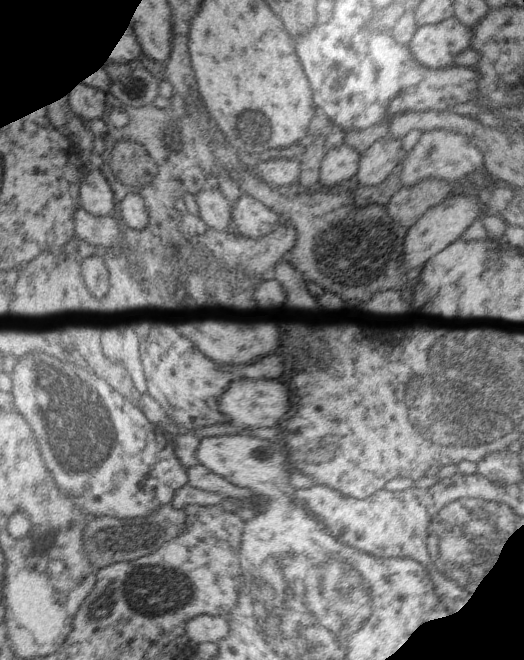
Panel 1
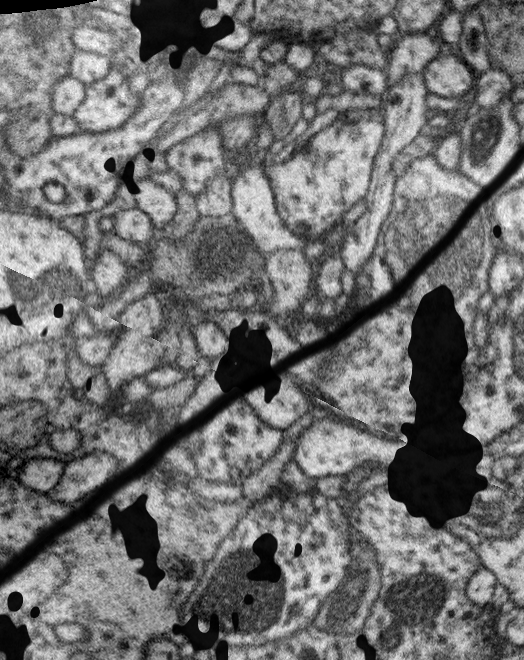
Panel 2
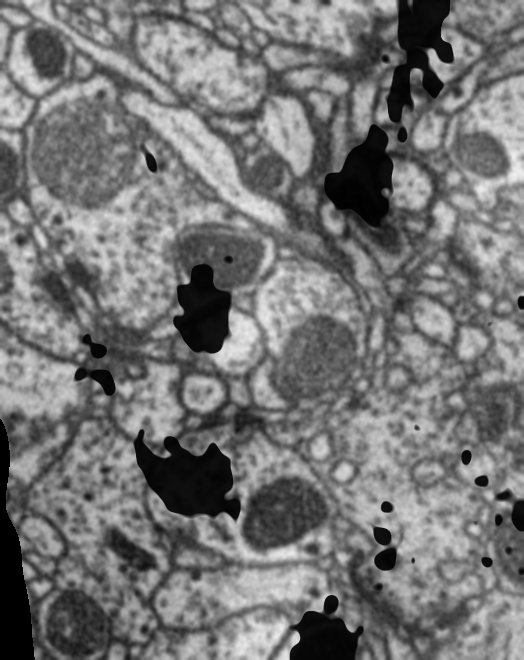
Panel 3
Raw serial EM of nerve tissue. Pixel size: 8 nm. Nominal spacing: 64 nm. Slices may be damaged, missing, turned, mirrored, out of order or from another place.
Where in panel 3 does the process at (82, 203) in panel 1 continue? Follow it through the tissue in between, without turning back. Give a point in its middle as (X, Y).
(471, 342)

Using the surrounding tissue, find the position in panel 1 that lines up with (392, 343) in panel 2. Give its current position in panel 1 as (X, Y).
(382, 418)

